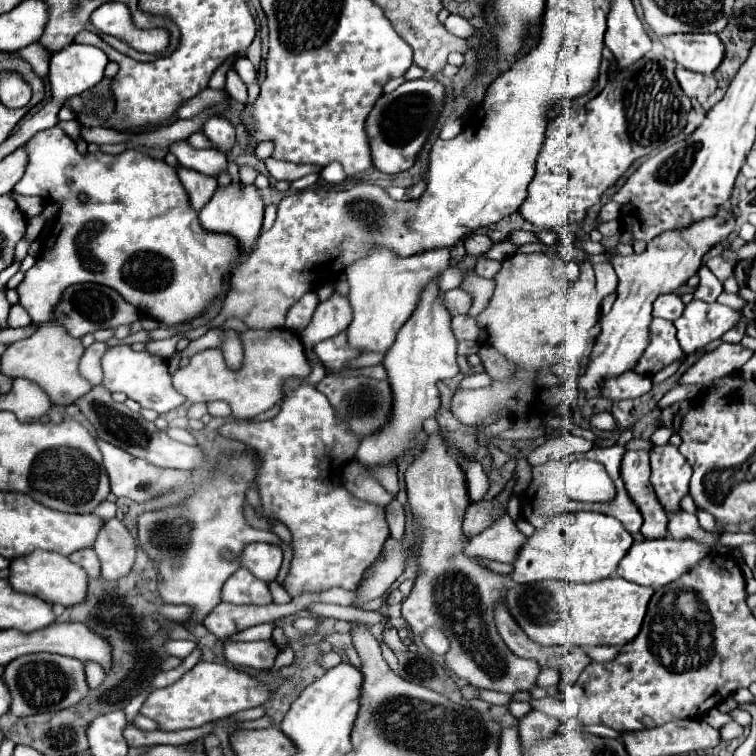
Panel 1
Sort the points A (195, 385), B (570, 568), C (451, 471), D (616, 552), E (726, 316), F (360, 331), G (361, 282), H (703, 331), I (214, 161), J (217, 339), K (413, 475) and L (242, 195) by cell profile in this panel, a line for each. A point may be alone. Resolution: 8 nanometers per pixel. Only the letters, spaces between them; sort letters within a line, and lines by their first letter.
A
B D
C K
E H
F G
I
J
L

